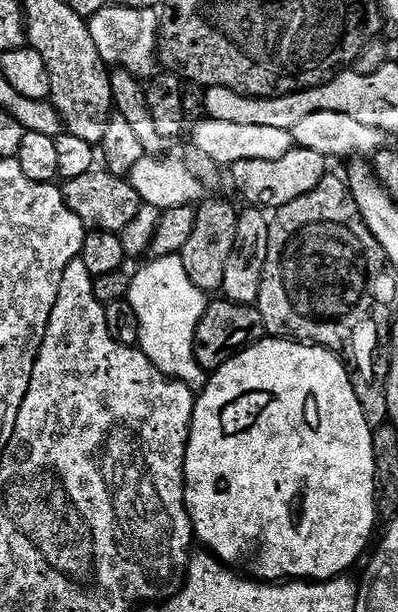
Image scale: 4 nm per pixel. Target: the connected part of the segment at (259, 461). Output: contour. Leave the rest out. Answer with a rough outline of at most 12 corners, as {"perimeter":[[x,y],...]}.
{"perimeter":[[269,336],[209,375],[194,536],[326,582],[374,534],[346,364]]}

